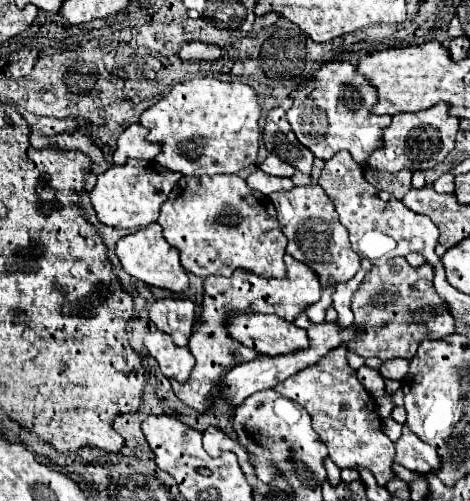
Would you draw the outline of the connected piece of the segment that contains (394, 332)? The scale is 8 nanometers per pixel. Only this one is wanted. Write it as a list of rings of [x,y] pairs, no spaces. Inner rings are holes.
[[[396,257],[388,260],[386,264],[372,266],[372,270],[364,276],[358,292],[354,294],[354,320],[366,320],[370,324],[370,332],[362,336],[362,340],[356,340],[354,344],[348,344],[348,350],[354,354],[360,354],[364,358],[378,356],[380,360],[390,358],[412,358],[418,344],[426,338],[442,338],[454,332],[454,318],[450,312],[446,312],[446,304],[442,304],[442,298],[436,294],[432,284],[432,272],[430,264],[422,264],[420,268],[412,268],[405,257]],[[370,296],[394,296],[394,304],[386,308],[382,300],[378,304],[370,304]]]

